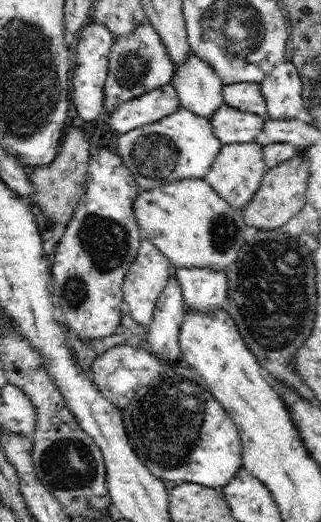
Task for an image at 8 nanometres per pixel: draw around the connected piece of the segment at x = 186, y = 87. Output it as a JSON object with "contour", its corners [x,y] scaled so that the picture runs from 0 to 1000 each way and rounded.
{"contour":[[[604,98],[548,132],[530,163],[548,170],[561,203],[639,228],[698,201],[695,163],[654,123]]]}

